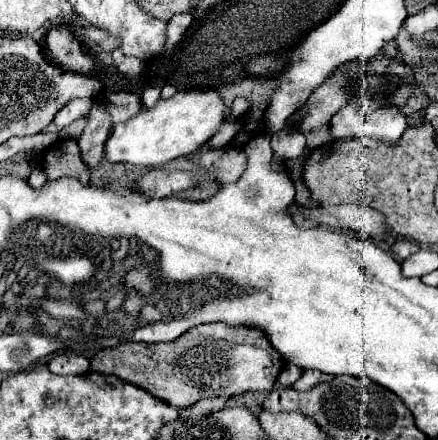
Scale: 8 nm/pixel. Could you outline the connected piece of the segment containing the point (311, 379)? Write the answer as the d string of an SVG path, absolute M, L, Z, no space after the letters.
M306 370L304 374L302 374L302 378L294 384L294 388L296 390L310 390L310 388L314 388L318 382L320 382L320 376L322 376L322 372L318 372L318 370Z

